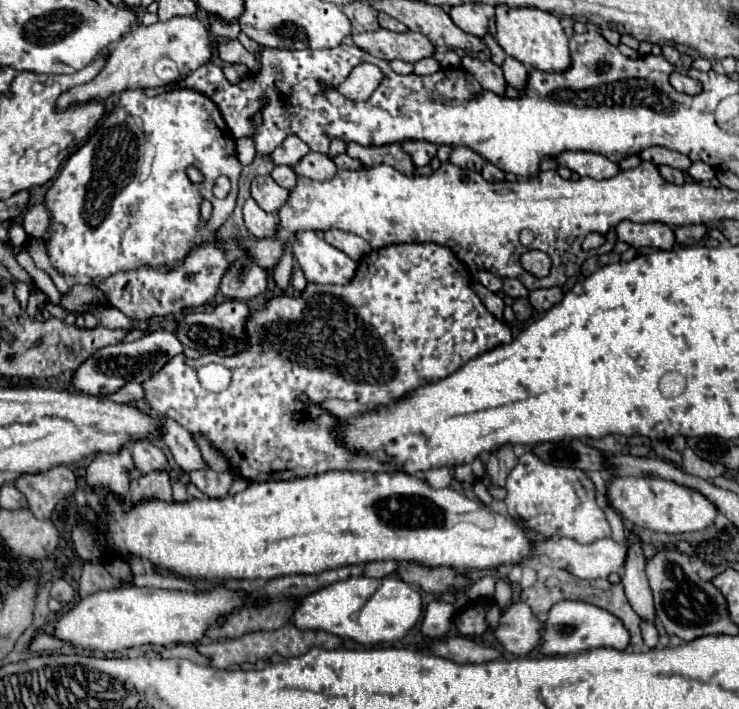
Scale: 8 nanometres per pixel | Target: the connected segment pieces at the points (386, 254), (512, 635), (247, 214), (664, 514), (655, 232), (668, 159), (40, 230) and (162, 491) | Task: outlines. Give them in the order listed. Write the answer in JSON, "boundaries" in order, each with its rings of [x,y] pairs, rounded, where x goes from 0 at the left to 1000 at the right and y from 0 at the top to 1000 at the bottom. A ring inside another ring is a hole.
{"boundaries":[[[[533,344],[506,353],[493,364],[493,370],[495,378],[484,370],[479,392],[465,403],[417,398],[403,417],[368,417],[355,434],[341,437],[330,460],[333,488],[314,502],[279,499],[265,508],[233,502],[217,525],[206,528],[192,542],[203,575],[214,584],[230,587],[260,615],[279,618],[287,632],[309,646],[311,660],[319,669],[341,680],[395,677],[447,663],[536,666],[533,654],[514,652],[495,640],[482,640],[460,623],[455,612],[457,590],[441,575],[433,575],[433,564],[484,564],[498,573],[533,570],[533,564],[552,553],[560,553],[574,542],[585,542],[585,536],[609,530],[633,508],[677,485],[690,485],[693,468],[685,454],[671,451],[671,446],[655,434],[636,406],[633,384],[612,375],[625,370],[601,347]],[[281,511],[303,513],[314,525],[314,542],[298,556],[273,550],[268,539],[265,525]],[[406,556],[417,561],[417,570],[406,567]]],[[[698,849],[677,869],[677,880],[666,889],[666,894],[687,920],[709,925],[728,911],[731,886],[733,877],[720,866],[717,855]]],[[[336,279],[330,288],[330,313],[333,313],[333,322],[346,336],[368,336],[376,327],[373,305],[365,299],[357,299],[341,279]]],[[[828,674],[828,685],[823,688],[823,708],[834,717],[834,722],[853,739],[880,745],[901,753],[923,753],[961,745],[972,725],[972,717],[945,691],[931,685],[920,685],[909,677],[896,674]]],[[[842,310],[834,319],[834,333],[836,339],[858,347],[858,350],[869,350],[869,347],[880,347],[882,350],[893,350],[893,353],[907,353],[912,347],[912,324],[904,316],[893,316],[893,313],[877,313],[877,316],[861,316],[853,310]]],[[[880,206],[874,212],[866,214],[866,223],[869,226],[877,226],[877,228],[885,228],[888,234],[909,234],[909,237],[917,237],[917,240],[931,240],[931,234],[936,231],[931,220],[920,217],[920,214],[912,214],[912,212],[904,212],[899,206]]],[[[57,288],[43,291],[32,302],[32,324],[35,324],[35,330],[51,336],[54,341],[60,341],[60,336],[62,336],[62,316],[65,316],[65,302],[62,302]]],[[[208,663],[187,677],[176,680],[176,708],[192,708],[192,705],[225,705],[233,708],[233,688],[230,688],[230,671],[225,663]]]]}

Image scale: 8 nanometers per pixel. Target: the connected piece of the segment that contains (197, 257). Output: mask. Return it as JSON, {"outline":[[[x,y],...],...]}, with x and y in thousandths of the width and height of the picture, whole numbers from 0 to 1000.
{"outline":[[[279,339],[273,347],[260,350],[249,370],[233,381],[208,381],[208,378],[187,378],[176,384],[160,384],[133,401],[135,409],[143,412],[146,429],[165,437],[173,449],[200,451],[203,446],[222,446],[230,440],[241,440],[244,434],[265,434],[281,429],[292,412],[295,401],[309,381],[309,367],[303,364],[292,339]]]}

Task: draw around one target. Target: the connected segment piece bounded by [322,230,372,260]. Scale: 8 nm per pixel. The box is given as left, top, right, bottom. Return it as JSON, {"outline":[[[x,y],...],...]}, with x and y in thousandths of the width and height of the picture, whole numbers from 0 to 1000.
{"outline":[[[441,324],[441,327],[436,327],[436,333],[438,333],[438,339],[441,339],[444,344],[449,344],[449,347],[457,350],[457,353],[463,353],[463,355],[471,358],[476,367],[487,367],[493,358],[498,358],[498,355],[503,353],[501,344],[498,344],[493,336],[487,336],[487,333],[476,330],[476,327]]]}

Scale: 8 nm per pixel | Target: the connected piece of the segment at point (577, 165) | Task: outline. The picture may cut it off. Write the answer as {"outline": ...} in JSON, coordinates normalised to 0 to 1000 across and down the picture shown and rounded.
{"outline":[[[763,214],[755,220],[755,228],[760,234],[769,234],[771,240],[782,243],[785,248],[796,248],[804,254],[828,251],[839,243],[834,228],[828,228],[820,220],[812,220],[806,214]]]}

